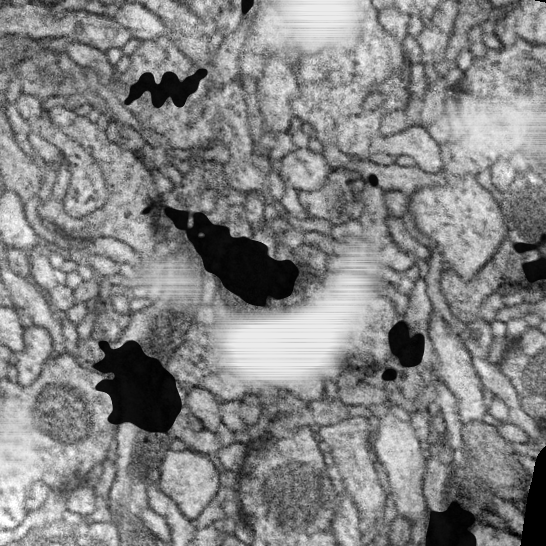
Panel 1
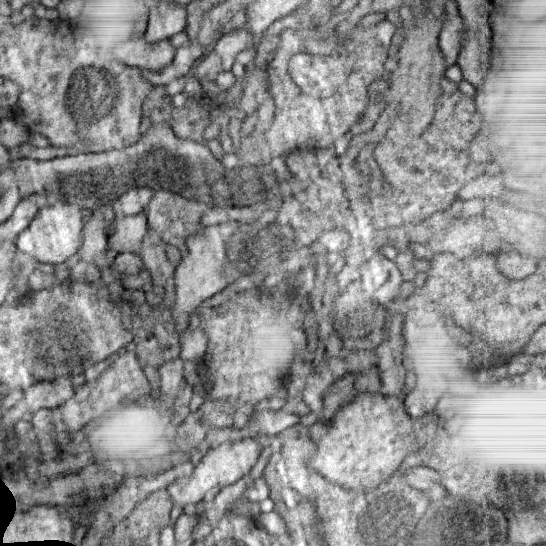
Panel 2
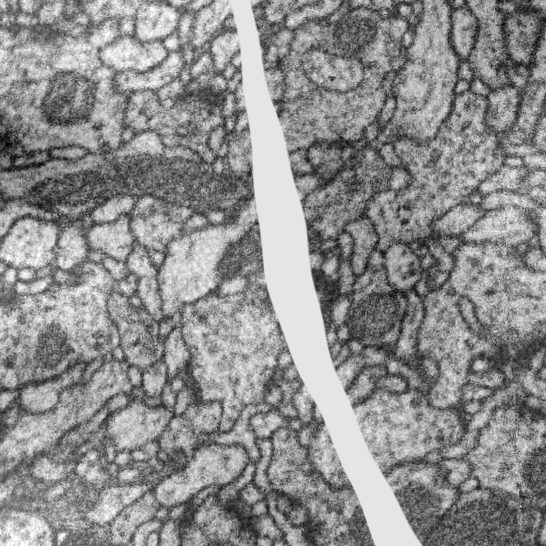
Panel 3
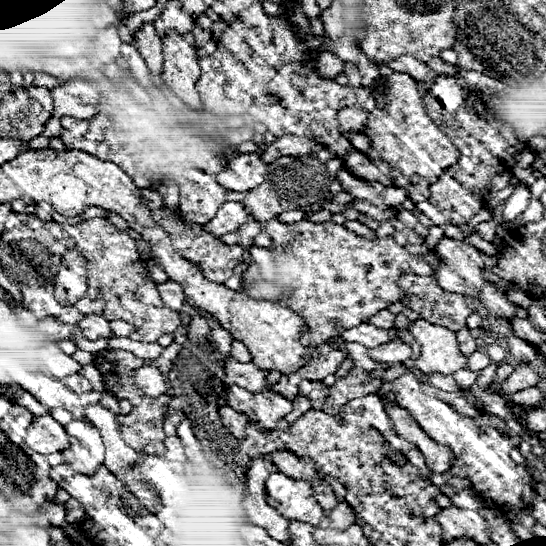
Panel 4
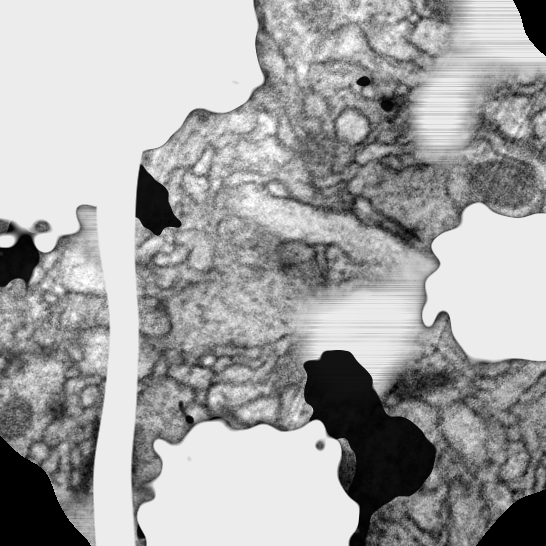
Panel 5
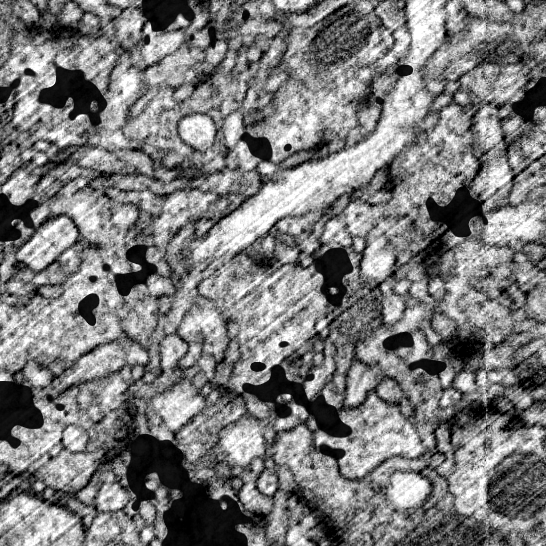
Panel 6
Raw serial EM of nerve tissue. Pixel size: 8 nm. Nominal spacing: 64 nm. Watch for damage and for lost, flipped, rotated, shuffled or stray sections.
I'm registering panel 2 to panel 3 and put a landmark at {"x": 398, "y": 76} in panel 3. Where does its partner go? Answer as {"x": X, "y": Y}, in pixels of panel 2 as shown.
{"x": 384, "y": 81}

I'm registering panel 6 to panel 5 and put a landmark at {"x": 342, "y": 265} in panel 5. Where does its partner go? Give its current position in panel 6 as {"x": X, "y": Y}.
{"x": 298, "y": 225}

